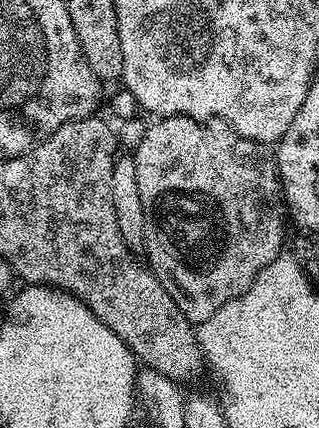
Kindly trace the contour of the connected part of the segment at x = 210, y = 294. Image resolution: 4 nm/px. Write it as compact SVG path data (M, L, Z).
M162 116L154 119L148 125L143 142L132 153L135 162L135 175L139 182L139 198L143 198L145 211L145 251L147 263L153 273L159 278L163 290L175 298L175 306L183 310L183 314L194 326L207 322L211 314L215 314L224 304L236 300L255 282L255 278L274 258L286 247L285 220L287 224L287 209L285 193L281 191L281 175L277 173L277 162L267 153L266 145L257 144L254 140L243 138L225 120L216 118L204 122L190 116Z

